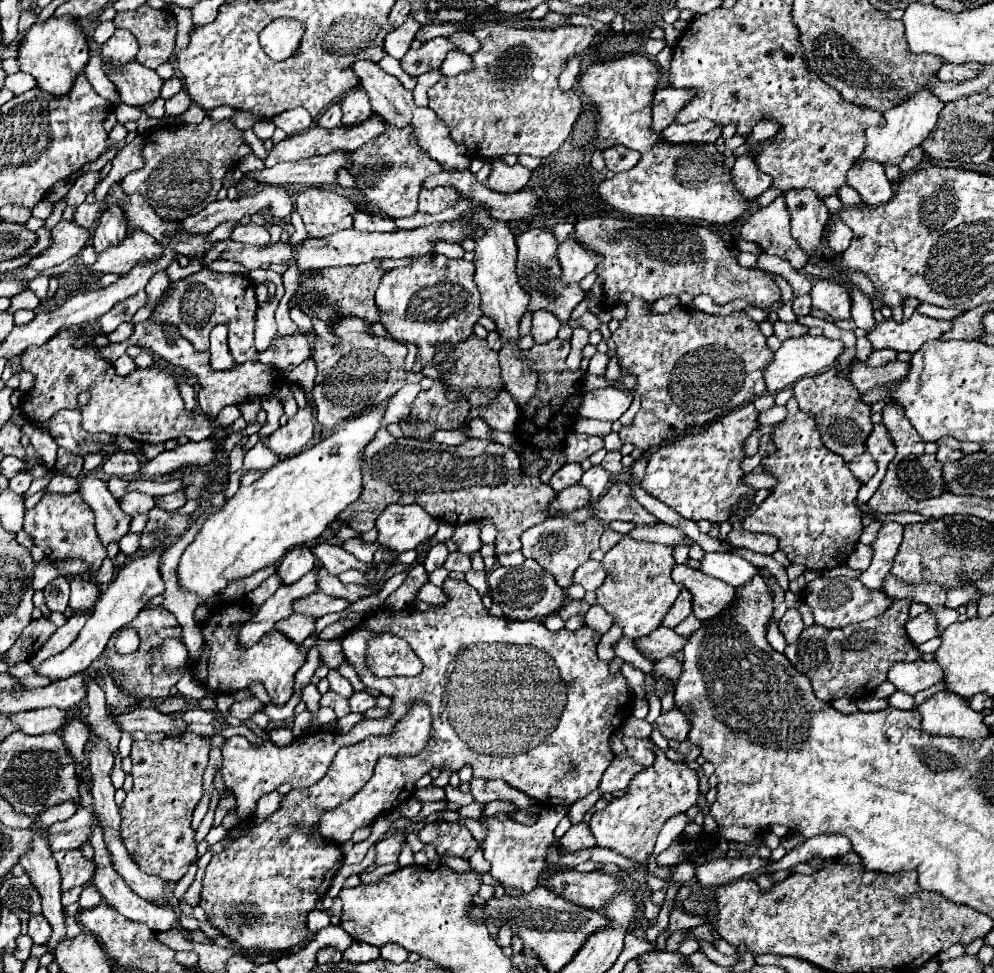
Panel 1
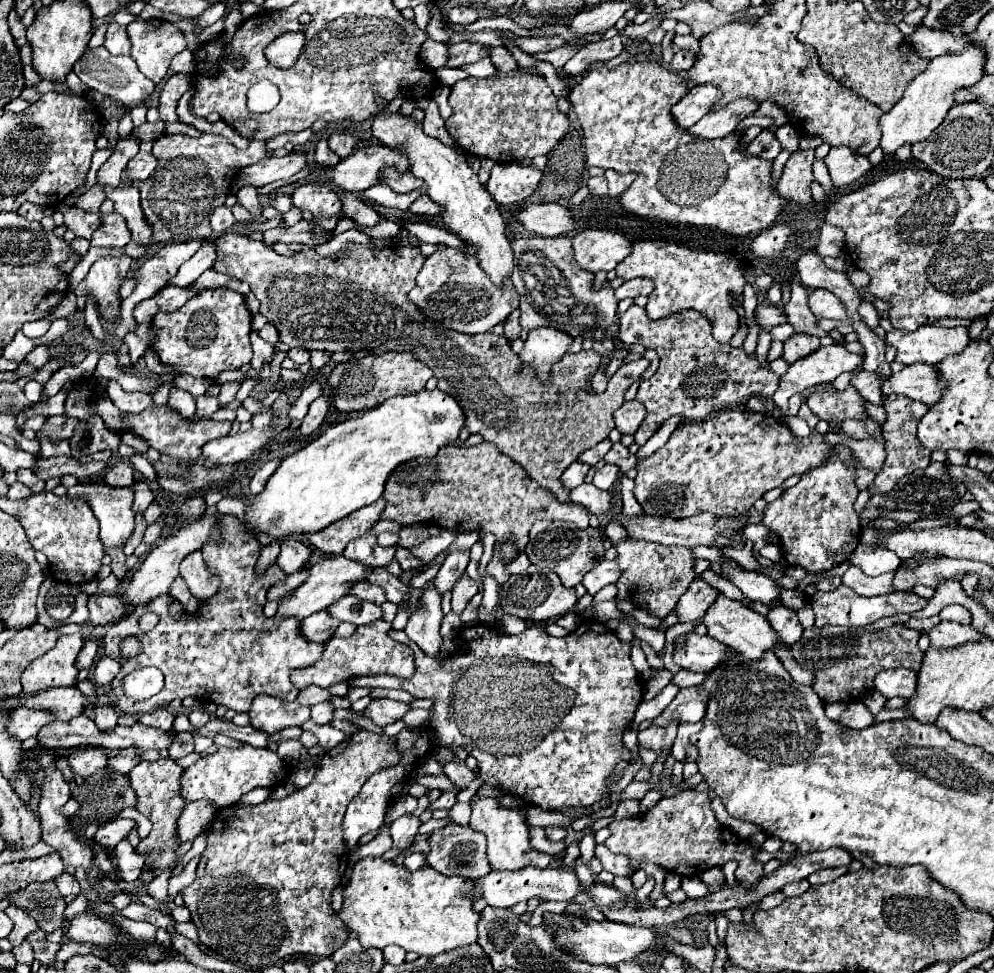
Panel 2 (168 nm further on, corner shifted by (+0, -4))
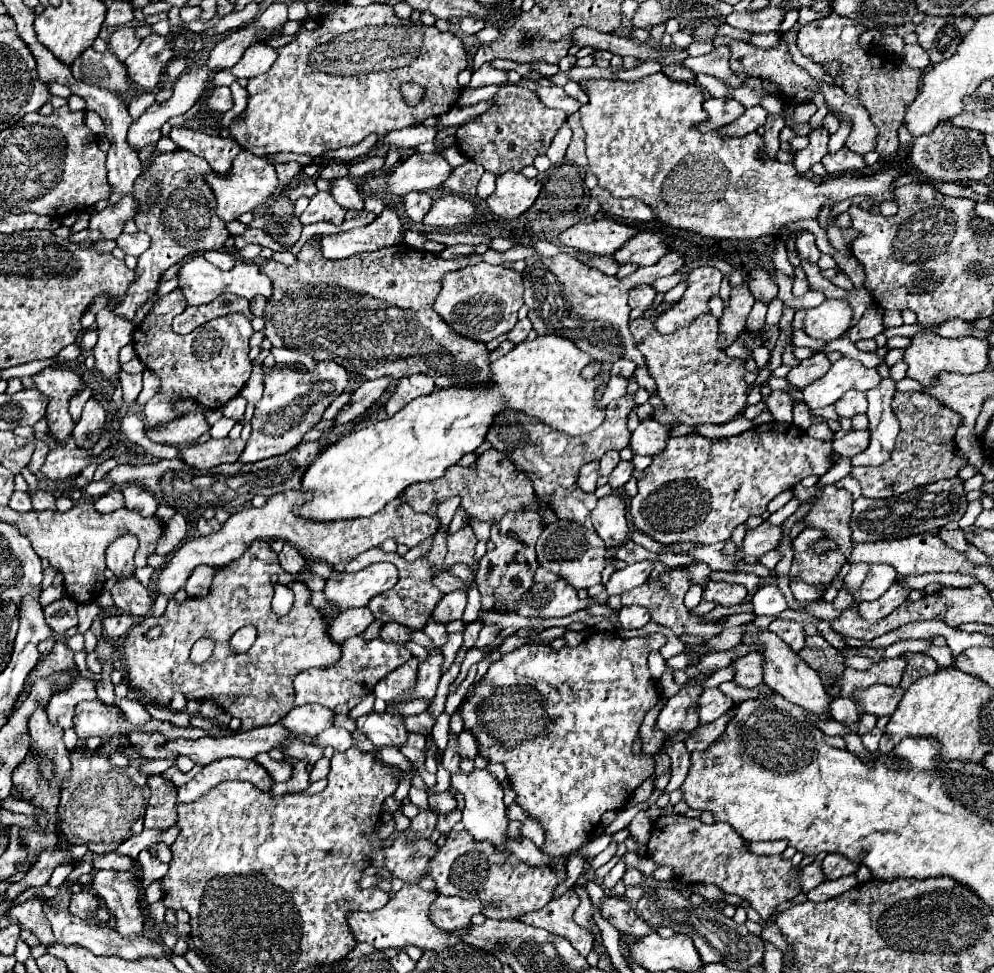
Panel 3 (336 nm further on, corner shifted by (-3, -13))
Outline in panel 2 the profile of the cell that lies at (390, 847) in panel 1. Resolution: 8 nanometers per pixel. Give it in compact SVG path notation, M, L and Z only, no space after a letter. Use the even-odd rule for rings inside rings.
M404 815L400 819L396 819L392 825L390 825L390 837L392 837L392 843L396 849L408 849L418 833L418 825L420 825L420 819L418 817L412 817L412 815Z

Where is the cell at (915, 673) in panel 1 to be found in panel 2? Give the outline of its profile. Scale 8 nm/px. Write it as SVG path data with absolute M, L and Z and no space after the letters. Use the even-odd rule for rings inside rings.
M890 669L876 675L876 689L886 697L904 697L910 699L916 693L918 673L912 669Z

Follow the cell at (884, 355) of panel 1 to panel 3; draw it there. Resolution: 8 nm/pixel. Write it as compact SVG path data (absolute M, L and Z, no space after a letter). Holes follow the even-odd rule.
M849 390L833 406L835 406L835 412L839 414L839 418L853 418L855 414L865 414L867 412L867 398L865 398L863 392Z

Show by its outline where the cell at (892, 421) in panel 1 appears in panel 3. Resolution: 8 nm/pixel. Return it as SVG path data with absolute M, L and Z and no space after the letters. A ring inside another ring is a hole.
M897 392L891 402L891 410L901 424L891 458L881 466L859 466L851 470L851 476L861 484L865 498L891 498L907 490L933 484L941 478L955 478L957 472L969 464L967 456L955 444L955 432L963 420L931 394Z

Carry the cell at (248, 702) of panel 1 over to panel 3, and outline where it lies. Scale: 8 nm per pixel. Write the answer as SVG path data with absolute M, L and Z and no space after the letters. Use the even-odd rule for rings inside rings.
M307 704L293 708L281 724L287 726L287 730L295 734L321 734L325 728L333 726L333 710L321 706L321 704Z

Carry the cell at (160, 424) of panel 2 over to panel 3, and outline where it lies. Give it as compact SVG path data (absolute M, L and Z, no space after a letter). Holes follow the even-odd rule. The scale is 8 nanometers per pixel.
M223 438L223 440L209 440L205 444L189 444L181 450L183 460L191 466L199 466L203 470L215 468L219 464L233 464L239 460L241 452L245 448L245 442L239 440L231 440L231 438Z

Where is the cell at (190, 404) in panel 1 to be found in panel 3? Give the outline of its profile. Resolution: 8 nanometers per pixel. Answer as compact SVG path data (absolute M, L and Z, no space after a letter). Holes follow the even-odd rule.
M189 412L179 420L173 420L169 424L149 428L147 436L153 442L169 444L169 446L189 446L193 444L201 434L209 432L209 424L205 420L203 412Z

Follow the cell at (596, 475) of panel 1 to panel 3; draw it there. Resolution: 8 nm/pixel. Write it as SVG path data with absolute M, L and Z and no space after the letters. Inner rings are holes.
M619 462L609 476L609 486L613 490L623 488L627 484L627 480L631 478L631 474L633 474L633 462Z

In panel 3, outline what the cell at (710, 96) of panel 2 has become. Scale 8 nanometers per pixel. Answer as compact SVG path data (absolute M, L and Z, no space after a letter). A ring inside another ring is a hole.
M709 98L709 100L705 100L703 108L709 114L709 120L699 130L719 128L723 124L733 122L735 118L739 118L745 112L745 108L733 98Z

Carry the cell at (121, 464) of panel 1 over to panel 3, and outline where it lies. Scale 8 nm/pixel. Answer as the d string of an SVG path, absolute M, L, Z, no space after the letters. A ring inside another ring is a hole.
M119 488L109 490L105 496L101 496L95 502L95 510L99 510L99 514L107 514L107 512L115 512L117 508L123 508L123 494Z

